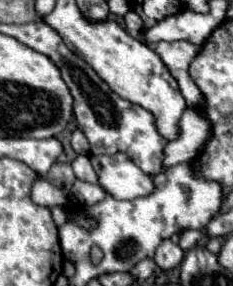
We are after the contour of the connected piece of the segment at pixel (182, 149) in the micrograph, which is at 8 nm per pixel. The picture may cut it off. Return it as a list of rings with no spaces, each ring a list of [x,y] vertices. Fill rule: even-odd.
[[[187,109],[183,117],[179,119],[179,133],[175,139],[165,143],[163,149],[163,167],[175,167],[179,163],[191,161],[201,147],[207,143],[207,137],[211,133],[209,121],[195,109]]]

